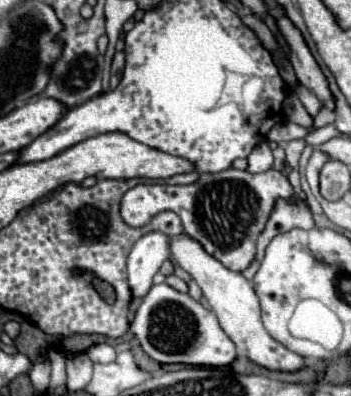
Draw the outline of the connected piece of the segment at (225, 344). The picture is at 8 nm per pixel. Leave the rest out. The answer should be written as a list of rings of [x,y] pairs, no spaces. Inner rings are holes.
[[[166,282],[152,286],[142,298],[130,330],[140,340],[142,350],[160,364],[182,362],[192,366],[228,366],[236,358],[234,342],[226,336],[214,312],[206,310],[188,294],[174,290]]]

